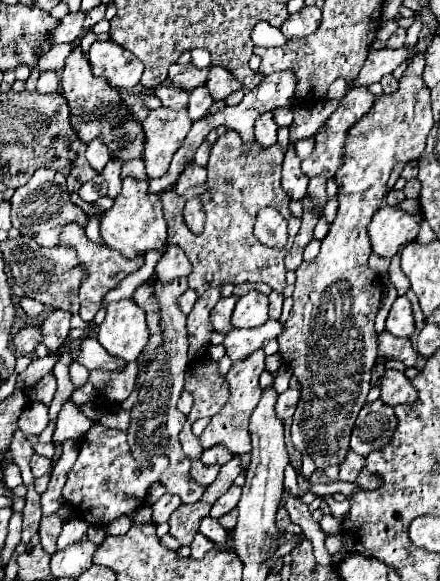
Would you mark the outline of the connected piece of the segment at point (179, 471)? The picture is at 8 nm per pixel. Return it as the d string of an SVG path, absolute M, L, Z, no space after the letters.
M177 278L171 280L171 284L161 284L161 280L151 282L155 288L155 296L159 302L159 312L161 312L161 336L163 344L157 348L153 360L149 362L149 368L145 372L145 384L139 390L139 398L135 406L131 408L131 426L127 430L129 434L129 448L133 458L145 460L151 458L153 454L165 454L169 458L169 468L161 476L161 484L167 488L167 492L177 494L185 504L193 504L201 498L203 486L195 484L189 478L189 468L191 460L185 456L179 444L179 432L185 424L185 416L177 410L177 400L183 390L183 376L189 366L189 356L187 356L187 328L185 328L185 314L181 312L177 298L187 290L187 280Z

